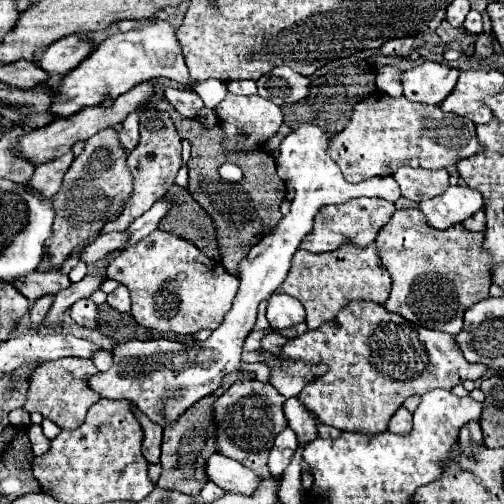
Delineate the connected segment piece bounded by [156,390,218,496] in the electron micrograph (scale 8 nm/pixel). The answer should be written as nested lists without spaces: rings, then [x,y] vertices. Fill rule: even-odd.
[[[218,390],[210,396],[204,396],[194,406],[190,406],[186,412],[180,414],[180,418],[164,428],[164,440],[162,440],[162,474],[158,478],[158,486],[166,490],[178,490],[188,496],[198,496],[202,486],[206,484],[206,474],[202,474],[204,468],[204,450],[200,444],[214,444],[214,424],[212,424],[212,402],[218,398]]]

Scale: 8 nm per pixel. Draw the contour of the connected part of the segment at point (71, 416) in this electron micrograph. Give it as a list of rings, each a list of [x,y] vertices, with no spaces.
[[[60,358],[54,362],[44,362],[30,376],[30,388],[26,392],[26,402],[22,408],[28,414],[40,412],[44,418],[56,422],[60,428],[78,428],[88,408],[100,400],[98,394],[88,386],[90,376],[94,376],[96,372],[98,370],[90,358]]]

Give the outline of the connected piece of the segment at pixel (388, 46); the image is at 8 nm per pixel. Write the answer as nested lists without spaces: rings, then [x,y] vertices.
[[[414,37],[392,39],[380,47],[380,51],[389,56],[408,56],[414,47]]]

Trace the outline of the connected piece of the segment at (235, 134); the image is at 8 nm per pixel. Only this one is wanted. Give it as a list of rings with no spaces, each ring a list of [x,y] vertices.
[[[226,94],[226,98],[216,106],[216,114],[220,118],[220,126],[224,130],[222,146],[232,152],[240,150],[256,150],[264,146],[282,126],[282,110],[274,102],[254,94],[254,96],[238,96],[238,94]]]

